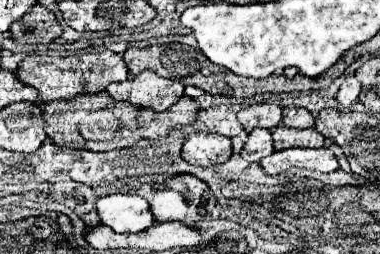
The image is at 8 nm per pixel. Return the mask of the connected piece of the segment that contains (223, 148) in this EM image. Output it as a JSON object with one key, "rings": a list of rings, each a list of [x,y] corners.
{"rings":[[[193,132],[181,150],[181,158],[193,166],[213,166],[229,160],[231,140],[221,134]]]}

